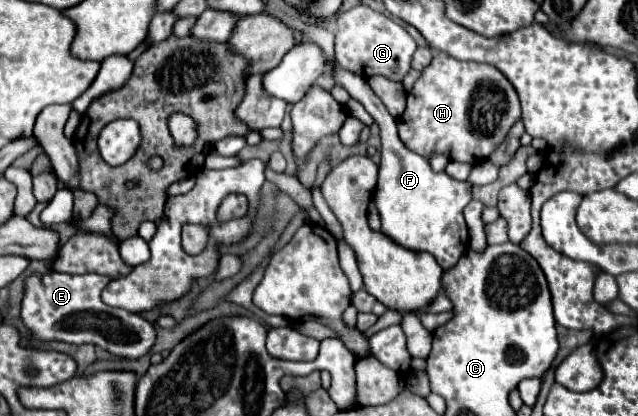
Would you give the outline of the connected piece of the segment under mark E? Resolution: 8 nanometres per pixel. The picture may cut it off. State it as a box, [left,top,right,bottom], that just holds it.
[21,273,155,361]

